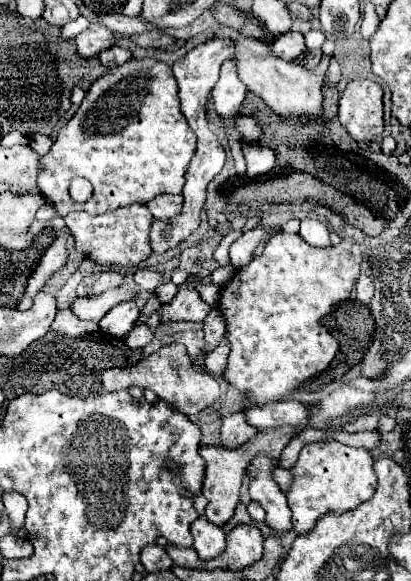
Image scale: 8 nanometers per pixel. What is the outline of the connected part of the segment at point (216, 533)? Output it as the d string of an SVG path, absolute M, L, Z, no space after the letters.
M197 518L191 524L193 534L193 548L197 550L201 560L211 560L213 556L219 556L225 550L225 532L221 526L211 524L207 518Z

